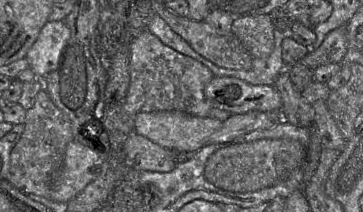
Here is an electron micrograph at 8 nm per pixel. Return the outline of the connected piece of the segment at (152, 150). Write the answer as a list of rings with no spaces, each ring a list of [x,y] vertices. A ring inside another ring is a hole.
[[[135,132],[125,142],[124,156],[127,165],[138,171],[170,172],[176,166],[169,149]]]

